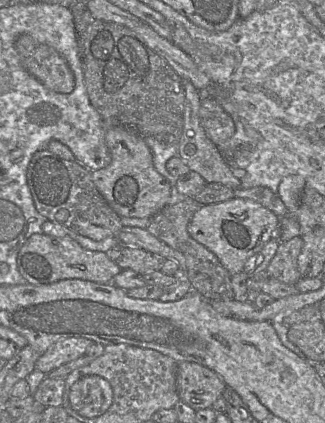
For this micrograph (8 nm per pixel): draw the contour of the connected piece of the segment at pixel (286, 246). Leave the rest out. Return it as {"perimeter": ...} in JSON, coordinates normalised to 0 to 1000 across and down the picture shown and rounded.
{"perimeter":[[[923,558],[862,572],[849,600],[818,636],[822,648],[871,669],[908,674],[926,657],[914,612],[929,582],[932,565]]]}

